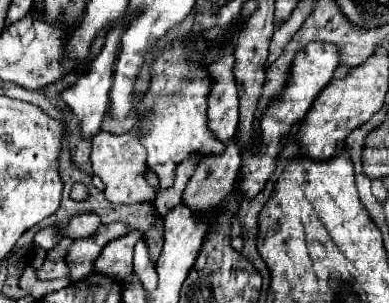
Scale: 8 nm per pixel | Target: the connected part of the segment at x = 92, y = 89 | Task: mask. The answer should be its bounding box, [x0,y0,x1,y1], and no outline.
[63,25,123,137]

